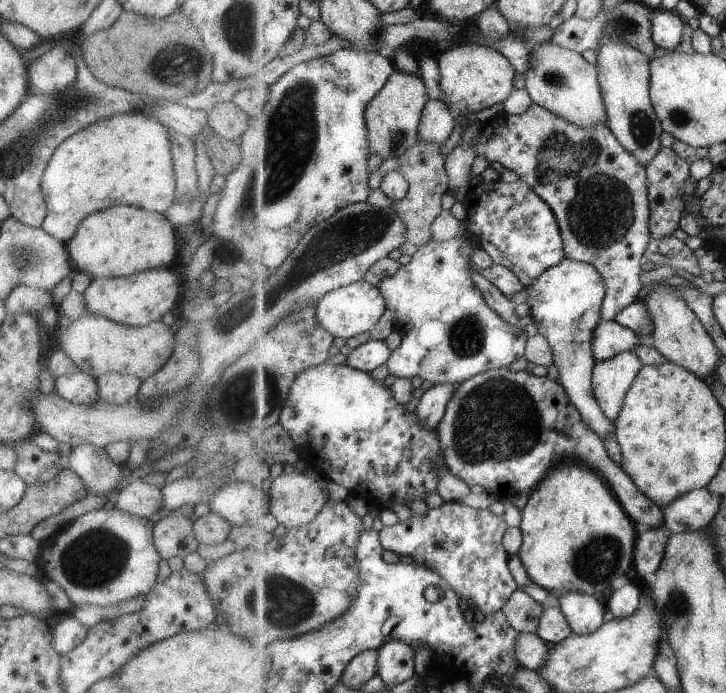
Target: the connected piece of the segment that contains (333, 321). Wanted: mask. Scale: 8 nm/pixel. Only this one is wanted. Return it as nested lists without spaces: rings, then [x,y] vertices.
[[[363,280],[327,293],[317,303],[316,317],[319,324],[323,325],[323,328],[326,328],[332,335],[347,339],[372,331],[387,309],[387,301],[381,289]]]

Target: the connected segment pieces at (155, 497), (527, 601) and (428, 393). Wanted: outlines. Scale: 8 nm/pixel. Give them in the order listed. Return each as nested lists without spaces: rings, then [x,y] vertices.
[[[140,479],[129,482],[113,499],[115,509],[138,517],[149,518],[163,508],[161,489]]]
[[[518,589],[511,595],[511,598],[504,604],[503,610],[506,612],[510,625],[520,633],[537,633],[545,612],[543,604],[537,602],[535,598]]]
[[[449,383],[435,386],[426,386],[419,404],[415,409],[418,419],[424,427],[436,429],[441,419],[446,415],[447,405],[453,398],[461,383]]]

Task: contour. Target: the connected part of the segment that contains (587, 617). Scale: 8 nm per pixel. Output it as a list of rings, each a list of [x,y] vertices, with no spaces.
[[[567,593],[559,598],[559,606],[571,623],[574,634],[591,635],[606,623],[607,607],[590,594]]]

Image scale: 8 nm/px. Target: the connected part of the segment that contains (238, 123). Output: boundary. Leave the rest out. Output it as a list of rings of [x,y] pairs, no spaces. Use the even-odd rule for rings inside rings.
[[[231,101],[215,104],[208,114],[210,134],[219,135],[228,141],[237,141],[248,127],[248,117],[238,106]]]

